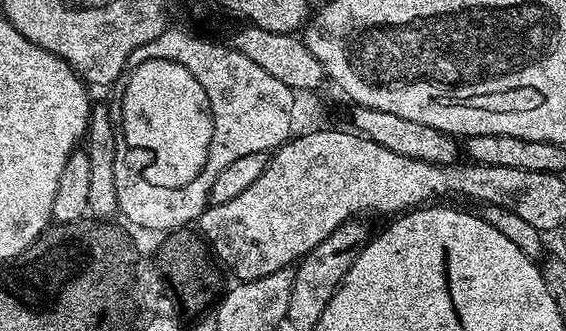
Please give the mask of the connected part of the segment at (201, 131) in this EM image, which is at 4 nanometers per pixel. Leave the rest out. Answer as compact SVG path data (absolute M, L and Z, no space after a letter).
M162 54L160 60L148 58L148 64L136 72L130 84L126 128L130 142L148 150L148 166L144 168L148 184L174 186L174 180L190 180L200 168L208 142L214 142L216 110L202 80L186 64Z

